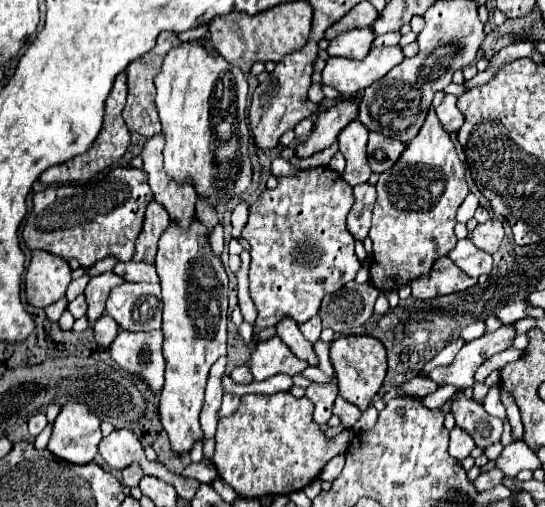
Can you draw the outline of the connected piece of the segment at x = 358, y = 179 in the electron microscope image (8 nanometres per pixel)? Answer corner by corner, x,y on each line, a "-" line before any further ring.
353,120
337,138
339,152
347,160
343,180
351,186
363,184
371,176
371,168
367,164
367,134
369,130
363,128
359,120

